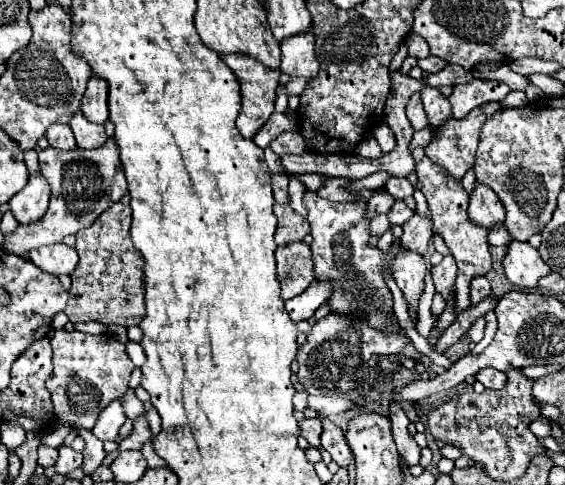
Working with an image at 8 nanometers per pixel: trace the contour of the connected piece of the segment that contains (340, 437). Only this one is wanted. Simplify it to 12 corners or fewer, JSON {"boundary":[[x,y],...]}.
{"boundary":[[325,416],[321,446],[339,466],[349,468],[353,454],[343,430]]}

